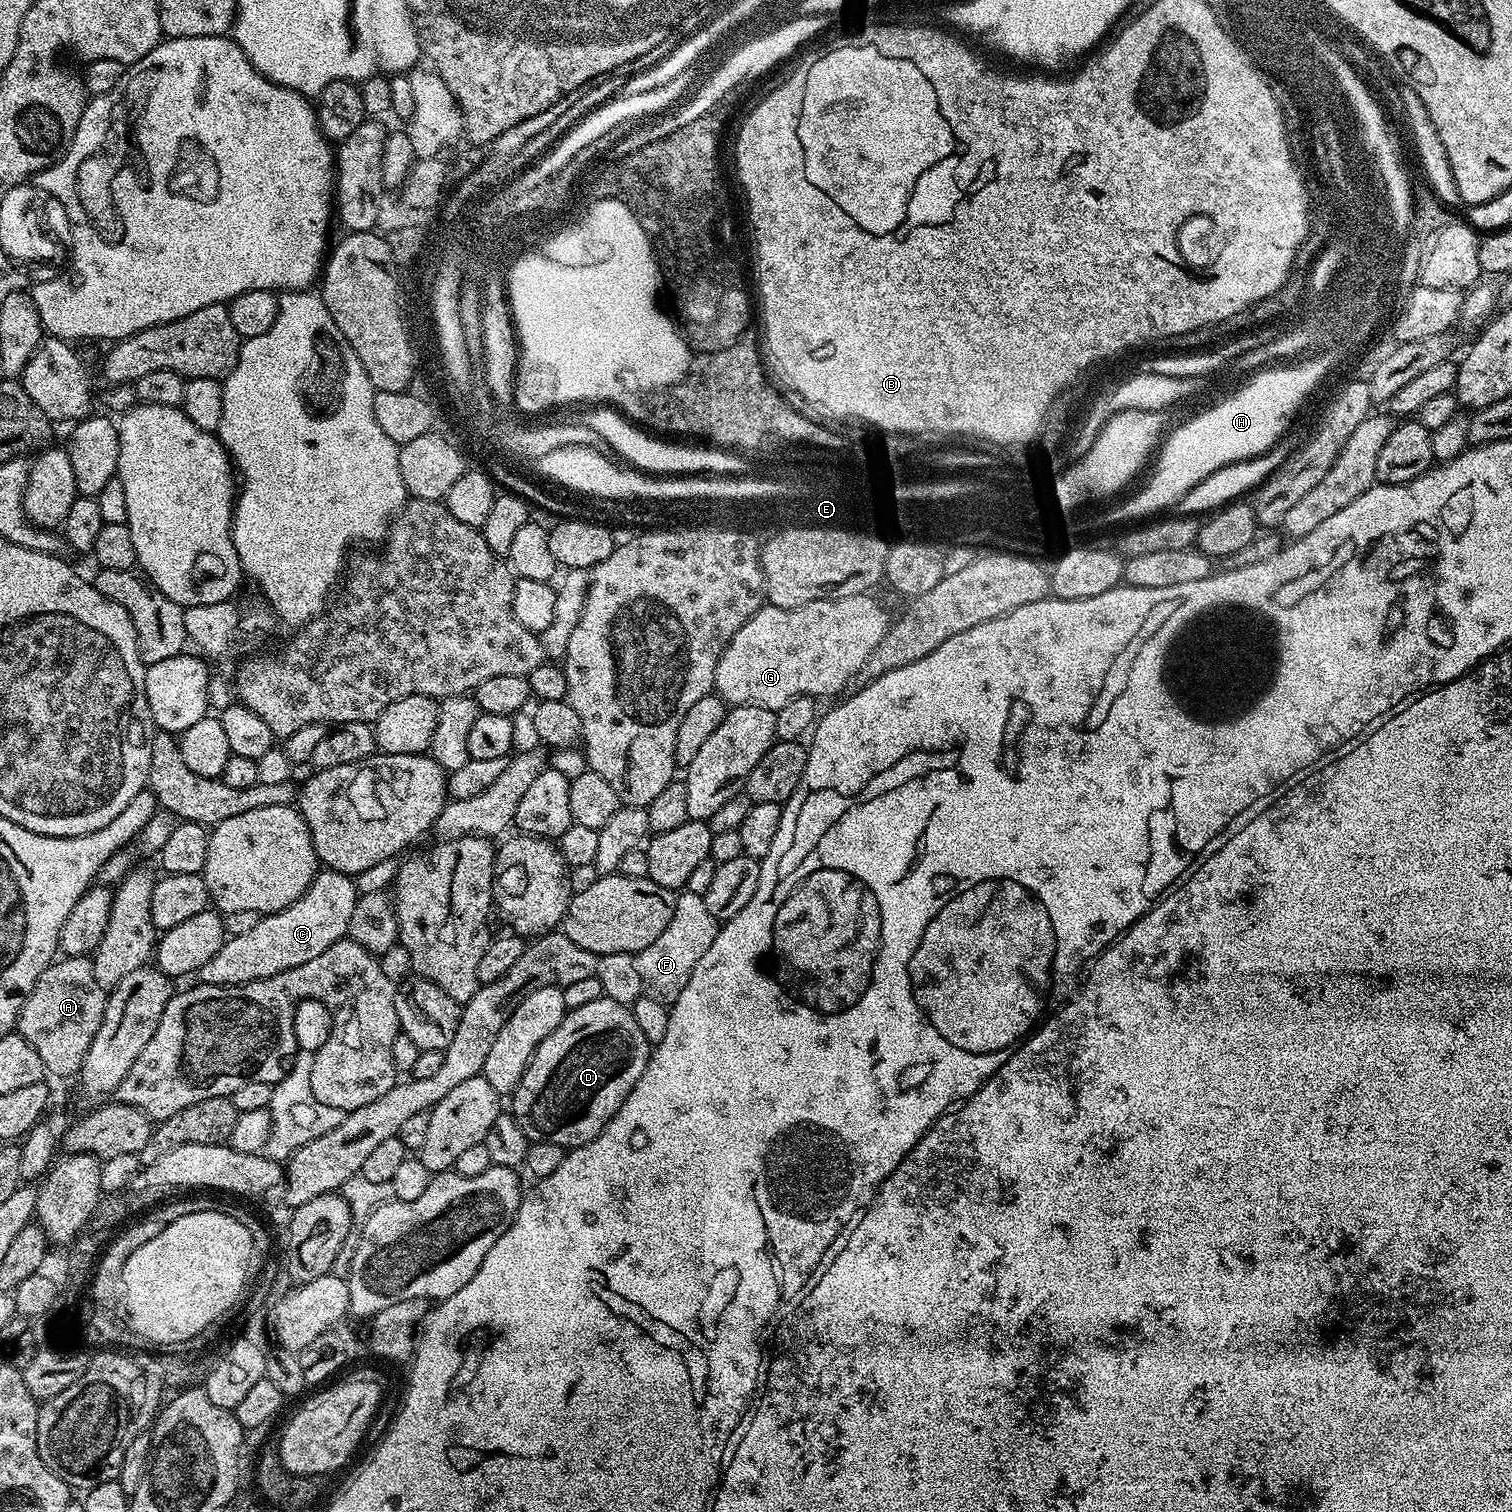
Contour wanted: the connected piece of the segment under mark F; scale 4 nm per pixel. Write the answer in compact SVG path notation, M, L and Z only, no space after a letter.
M681 891L676 898L674 918L670 918L666 930L662 930L662 934L658 934L658 938L650 942L646 950L635 953L637 970L644 987L643 995L671 1006L678 994L686 990L686 982L690 982L694 966L698 966L702 954L710 950L710 942L714 942L720 933L720 925L721 921L716 920L710 910L706 910L703 896Z

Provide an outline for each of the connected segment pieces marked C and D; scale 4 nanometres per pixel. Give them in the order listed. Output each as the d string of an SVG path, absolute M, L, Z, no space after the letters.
M331 870L317 871L304 896L294 901L289 908L261 915L258 926L252 927L248 933L227 937L222 950L218 950L218 954L214 954L214 958L200 968L199 983L213 984L219 988L249 984L282 974L282 970L302 966L310 962L310 958L318 958L322 950L330 950L334 942L348 936L350 914L354 914L357 899L353 877Z
M603 996L587 1006L578 1006L562 1018L554 1034L542 1038L542 1046L538 1046L530 1066L526 1066L526 1074L522 1074L522 1082L518 1082L510 1097L510 1111L529 1142L554 1142L565 1150L580 1148L596 1140L601 1130L612 1121L630 1090L634 1090L638 1078L642 1078L649 1055L648 1039L642 1034L638 1022L634 1022L629 1005Z

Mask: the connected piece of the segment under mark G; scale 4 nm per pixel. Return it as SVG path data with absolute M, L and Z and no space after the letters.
M861 594L837 600L815 600L804 608L779 608L773 604L761 606L724 647L716 667L715 695L723 698L729 706L749 704L762 706L771 712L777 712L786 706L786 702L799 696L839 697L839 692L848 683L851 685L862 666L866 666L870 654L874 654L874 646L878 646L888 633L890 615L874 597Z

